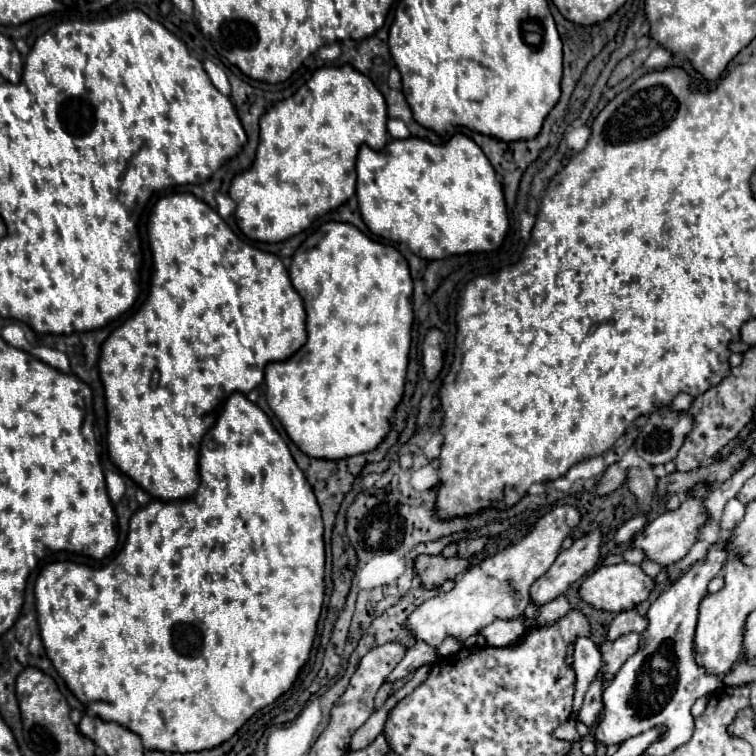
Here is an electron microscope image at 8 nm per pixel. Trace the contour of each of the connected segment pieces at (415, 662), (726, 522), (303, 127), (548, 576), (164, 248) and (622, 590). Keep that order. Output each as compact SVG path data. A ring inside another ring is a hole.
M416 643L414 647L410 647L404 655L404 659L392 669L392 673L386 677L386 683L394 683L402 677L406 677L410 671L416 671L422 665L430 665L434 663L434 659L438 657L438 653L428 645L428 643Z
M730 499L724 507L724 515L722 515L722 531L730 531L730 527L734 527L734 523L738 523L738 519L742 519L742 511L744 505L738 499Z
M324 65L288 99L278 101L260 117L260 141L250 169L238 173L228 195L236 203L236 223L252 241L278 243L312 225L320 215L340 207L356 193L356 155L362 143L382 149L388 143L386 101L374 83L346 65Z
M592 531L576 539L570 549L560 551L554 565L532 583L530 603L538 607L550 603L558 595L564 595L574 581L592 571L600 561L600 539L600 531Z
M170 193L162 195L156 205L150 211L148 217L148 245L152 251L152 279L150 279L150 293L148 299L140 305L140 309L130 315L118 329L110 333L110 337L102 343L100 351L100 379L104 385L104 395L106 395L106 411L108 411L108 451L112 463L132 477L144 491L150 493L154 499L162 501L174 501L174 499L188 499L194 495L200 475L198 475L198 451L200 451L200 441L204 433L216 423L216 417L222 409L222 403L228 393L240 391L240 393L250 393L254 387L258 387L264 379L264 367L270 361L284 361L290 355L298 351L306 343L306 313L304 313L304 303L298 291L292 287L288 271L284 263L266 251L258 251L250 247L248 243L240 241L236 233L226 225L226 221L202 199L194 197L192 193Z
M618 563L618 565L608 565L608 567L598 567L590 577L584 579L584 583L578 589L578 595L584 603L598 611L610 611L610 613L620 613L626 609L632 609L634 605L642 603L648 599L650 591L654 587L654 579L650 579L638 565L630 563Z

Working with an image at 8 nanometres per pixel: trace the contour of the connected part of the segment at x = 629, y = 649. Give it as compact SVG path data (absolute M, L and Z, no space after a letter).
M626 633L626 635L620 635L616 641L610 641L610 639L602 641L602 645L600 645L602 669L600 671L606 681L610 681L618 673L622 663L634 651L638 651L638 639L640 639L638 633Z

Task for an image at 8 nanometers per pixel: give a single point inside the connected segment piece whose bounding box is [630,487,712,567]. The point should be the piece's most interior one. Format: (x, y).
(664, 540)

